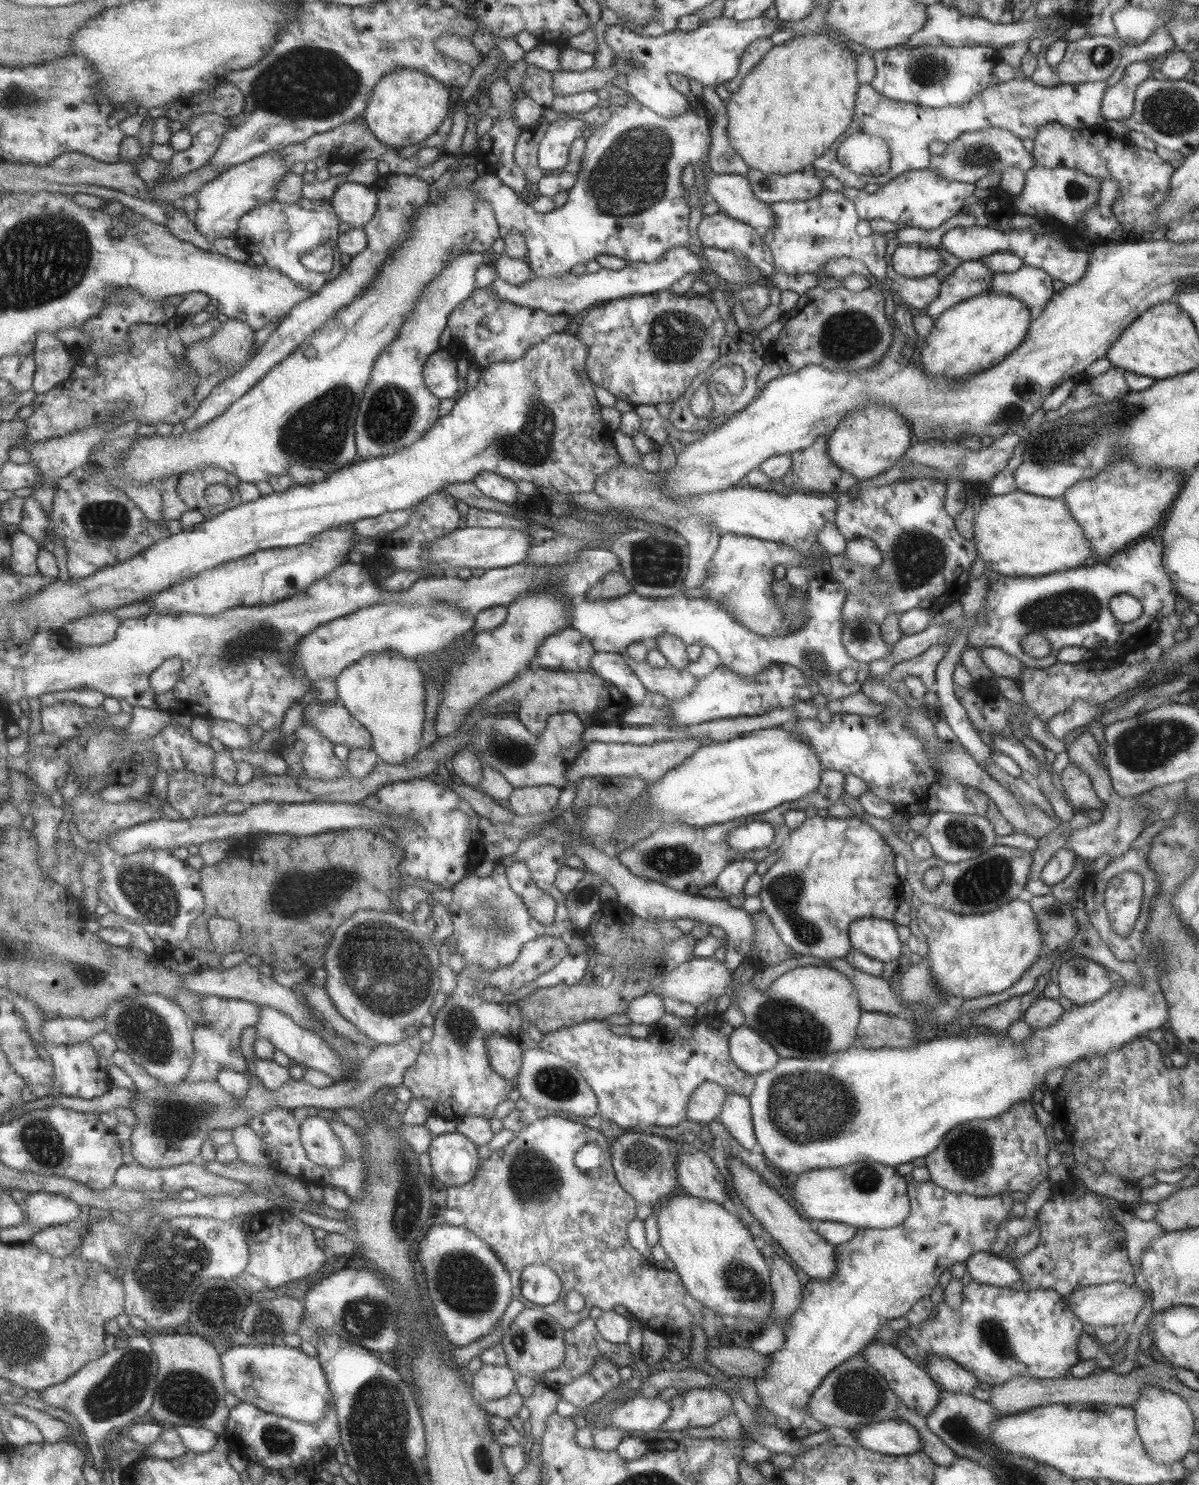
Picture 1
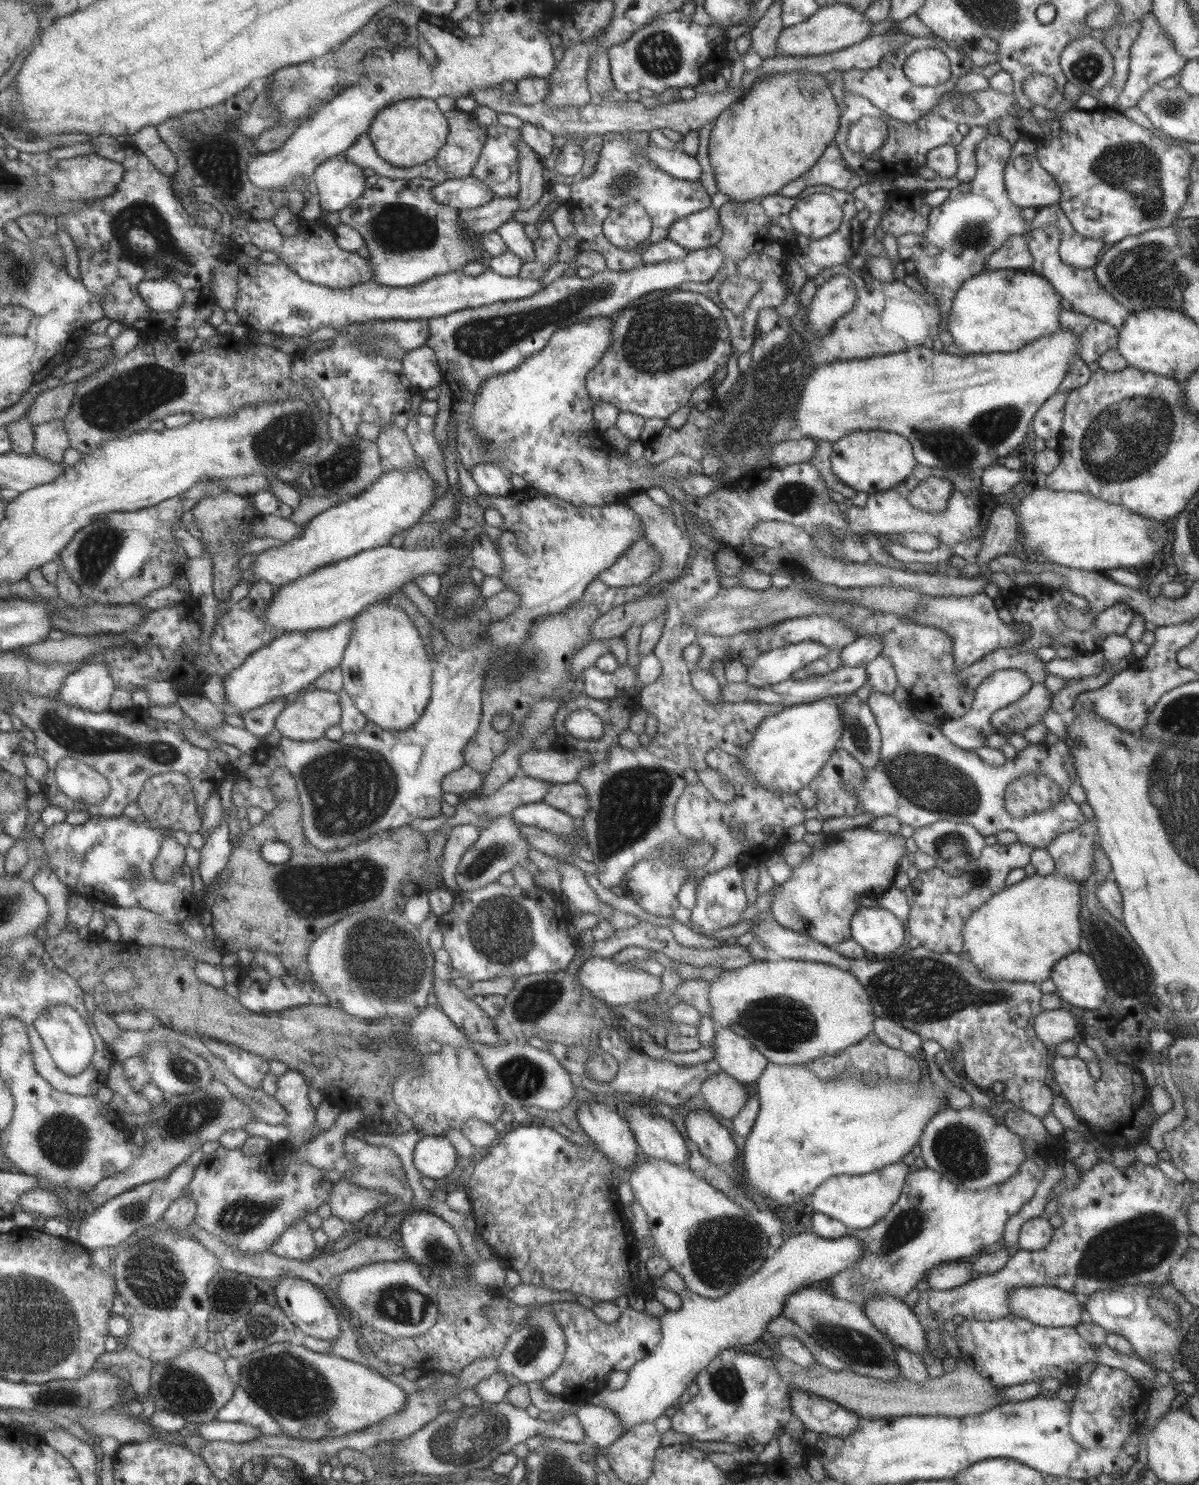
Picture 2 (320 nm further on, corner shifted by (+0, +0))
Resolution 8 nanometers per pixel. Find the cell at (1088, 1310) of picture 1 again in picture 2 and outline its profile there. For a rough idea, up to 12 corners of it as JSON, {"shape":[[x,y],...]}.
{"shape":[[1056,1286],[1012,1288],[1009,1314],[1075,1326],[1080,1297]]}

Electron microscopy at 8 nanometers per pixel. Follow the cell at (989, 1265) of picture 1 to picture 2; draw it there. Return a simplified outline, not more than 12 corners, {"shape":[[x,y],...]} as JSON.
{"shape":[[945,1261],[923,1279],[931,1290],[949,1290],[971,1277],[970,1262]]}

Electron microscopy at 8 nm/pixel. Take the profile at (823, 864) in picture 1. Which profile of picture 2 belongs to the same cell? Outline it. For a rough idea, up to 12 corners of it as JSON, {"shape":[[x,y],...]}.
{"shape":[[825,836],[771,897],[772,919],[830,948],[858,896],[892,886],[905,839]]}

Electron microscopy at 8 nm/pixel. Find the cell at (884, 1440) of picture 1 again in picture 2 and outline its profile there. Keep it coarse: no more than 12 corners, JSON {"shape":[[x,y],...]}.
{"shape":[[790,1387],[805,1430],[844,1437],[860,1417],[832,1400]]}

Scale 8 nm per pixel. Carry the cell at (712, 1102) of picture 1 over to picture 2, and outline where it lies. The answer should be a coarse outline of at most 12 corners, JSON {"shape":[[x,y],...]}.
{"shape":[[722,1071],[699,1099],[718,1118],[733,1119],[748,1098],[744,1084]]}

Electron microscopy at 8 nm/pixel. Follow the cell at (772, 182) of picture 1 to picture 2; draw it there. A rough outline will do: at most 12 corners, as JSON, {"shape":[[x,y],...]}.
{"shape":[[832,141],[808,172],[777,194],[796,197],[825,185],[851,193],[864,184]]}

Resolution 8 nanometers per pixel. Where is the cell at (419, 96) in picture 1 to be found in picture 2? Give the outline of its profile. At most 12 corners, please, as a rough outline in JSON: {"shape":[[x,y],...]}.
{"shape":[[434,100],[381,110],[378,155],[410,168],[438,157],[448,122]]}

